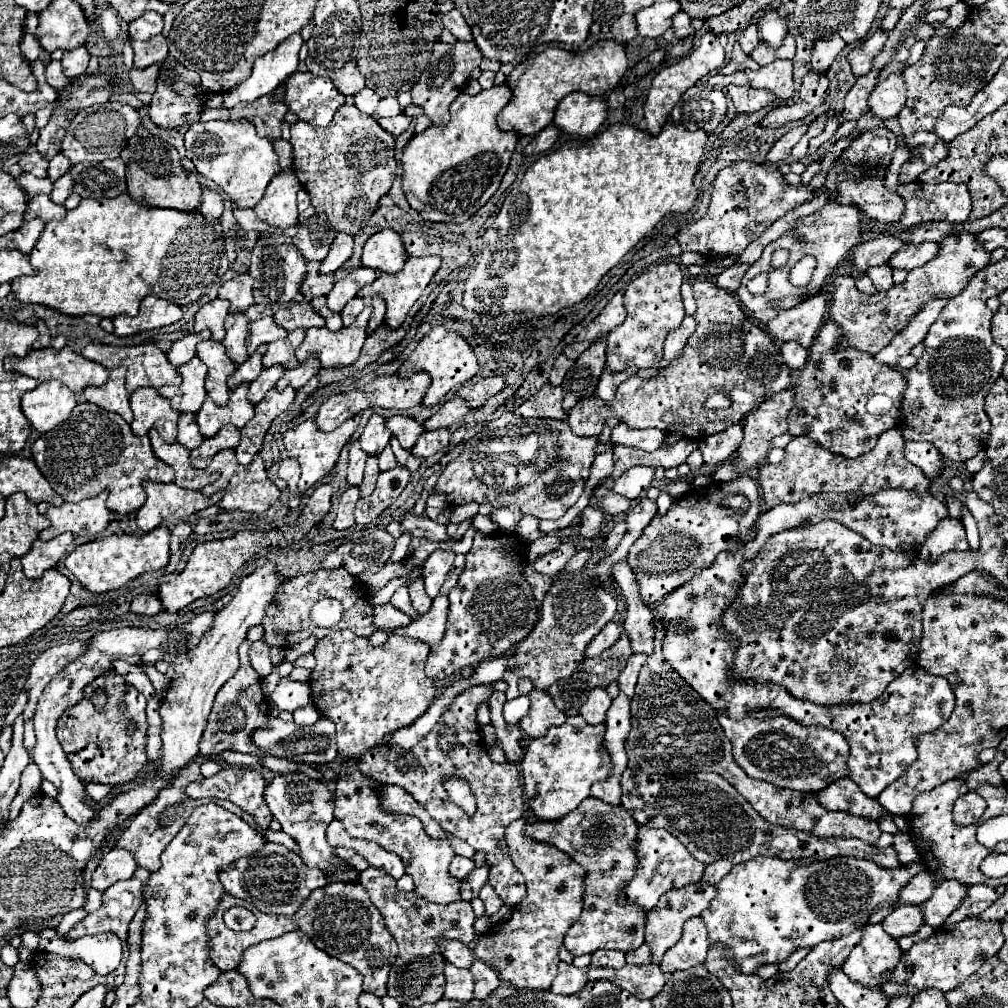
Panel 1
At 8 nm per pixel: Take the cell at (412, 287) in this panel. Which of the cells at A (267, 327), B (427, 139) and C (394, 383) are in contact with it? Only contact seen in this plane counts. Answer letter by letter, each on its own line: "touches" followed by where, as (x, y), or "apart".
A: apart
B: apart
C: apart

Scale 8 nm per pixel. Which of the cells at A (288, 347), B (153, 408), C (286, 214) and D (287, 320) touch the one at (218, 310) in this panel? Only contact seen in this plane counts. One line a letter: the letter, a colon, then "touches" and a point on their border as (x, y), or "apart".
A: apart
B: apart
C: apart
D: apart

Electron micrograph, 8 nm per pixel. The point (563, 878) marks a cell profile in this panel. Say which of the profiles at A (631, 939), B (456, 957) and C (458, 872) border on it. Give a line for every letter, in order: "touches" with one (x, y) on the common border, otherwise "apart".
A: touches (572, 860)
B: touches (473, 952)
C: apart

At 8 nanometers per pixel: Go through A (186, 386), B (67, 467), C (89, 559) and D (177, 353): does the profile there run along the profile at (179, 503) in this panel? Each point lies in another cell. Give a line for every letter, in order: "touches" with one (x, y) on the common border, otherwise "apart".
A: apart
B: touches (145, 492)
C: touches (150, 531)
D: apart

